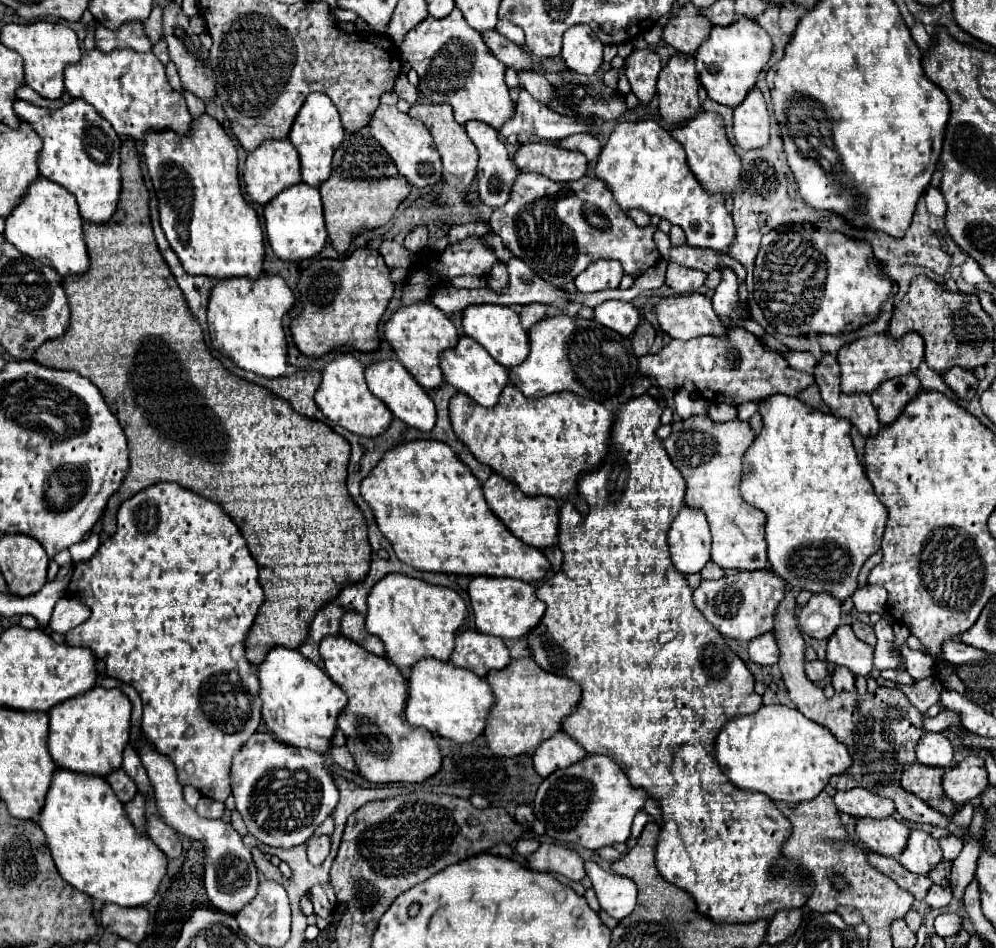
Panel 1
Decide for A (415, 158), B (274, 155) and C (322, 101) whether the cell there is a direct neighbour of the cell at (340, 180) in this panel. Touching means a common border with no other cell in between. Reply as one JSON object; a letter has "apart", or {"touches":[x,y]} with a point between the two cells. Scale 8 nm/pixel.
{"A":{"touches":[391,159]},"B":"apart","C":{"touches":[332,162]}}

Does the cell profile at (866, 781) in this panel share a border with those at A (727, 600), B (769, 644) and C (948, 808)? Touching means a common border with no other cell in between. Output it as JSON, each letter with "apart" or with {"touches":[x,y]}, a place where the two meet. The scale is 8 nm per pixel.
{"A":{"touches":[778,608]},"B":{"touches":[778,646]},"C":{"touches":[915,793]}}

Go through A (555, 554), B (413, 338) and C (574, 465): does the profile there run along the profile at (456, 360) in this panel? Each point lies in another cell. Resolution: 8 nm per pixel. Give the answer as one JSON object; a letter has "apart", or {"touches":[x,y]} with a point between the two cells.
{"A":"apart","B":{"touches":[438,359]},"C":{"touches":[482,404]}}

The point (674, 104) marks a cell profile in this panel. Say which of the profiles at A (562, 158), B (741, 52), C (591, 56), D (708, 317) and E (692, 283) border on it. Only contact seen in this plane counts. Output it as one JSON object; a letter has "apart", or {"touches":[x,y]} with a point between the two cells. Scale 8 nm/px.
{"A":"apart","B":{"touches":[696,71]},"C":"apart","D":"apart","E":"apart"}

